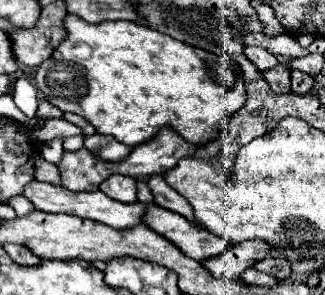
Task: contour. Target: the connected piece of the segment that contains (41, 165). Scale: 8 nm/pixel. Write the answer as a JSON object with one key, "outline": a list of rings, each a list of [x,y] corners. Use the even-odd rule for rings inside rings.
{"outline":[[[38,160],[36,162],[36,180],[42,182],[50,182],[50,184],[62,184],[60,180],[60,172],[56,170],[56,164],[50,164],[46,160]]]}

